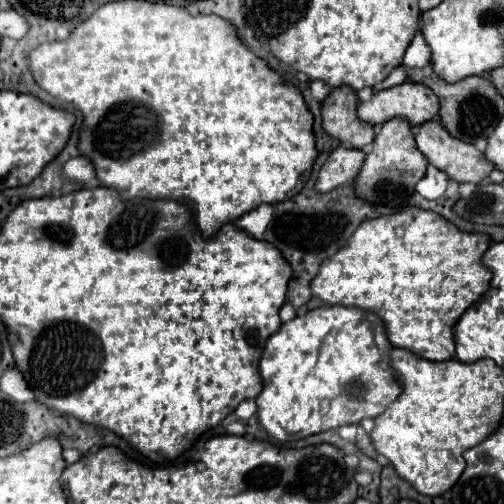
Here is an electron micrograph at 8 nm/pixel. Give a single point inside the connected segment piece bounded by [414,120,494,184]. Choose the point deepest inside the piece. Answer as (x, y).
(462, 162)

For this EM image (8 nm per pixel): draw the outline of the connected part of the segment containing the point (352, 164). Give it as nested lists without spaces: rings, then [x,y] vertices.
[[[346,146],[336,148],[320,168],[316,180],[316,192],[330,192],[338,186],[352,184],[362,166],[362,160],[364,160],[362,150],[354,150]]]

